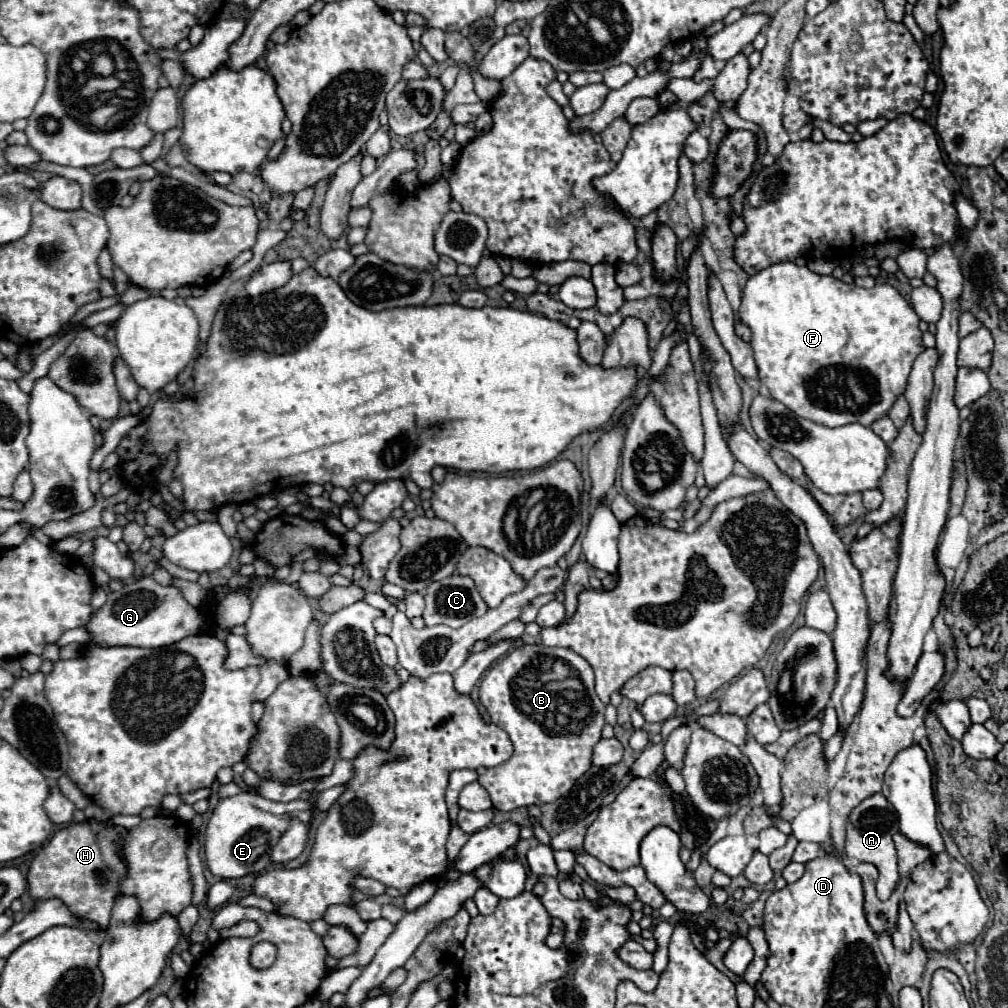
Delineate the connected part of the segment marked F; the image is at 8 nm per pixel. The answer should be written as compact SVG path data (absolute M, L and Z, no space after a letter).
M778 262L778 264L772 264L770 268L760 270L758 274L750 276L744 290L742 290L742 304L740 304L738 316L752 330L750 346L754 350L754 358L756 358L756 364L760 368L760 382L770 390L770 396L774 400L782 402L786 408L790 408L798 416L808 418L808 420L822 424L822 426L828 426L828 428L836 428L836 426L844 426L844 424L852 424L852 422L870 426L874 420L888 414L896 396L904 394L906 380L908 380L908 374L912 370L914 358L924 350L924 346L920 344L922 332L918 330L918 322L920 322L918 314L908 306L908 302L890 284L876 284L874 288L860 288L856 284L846 284L834 276L820 276L820 274L812 272L810 268L798 266L794 262Z

